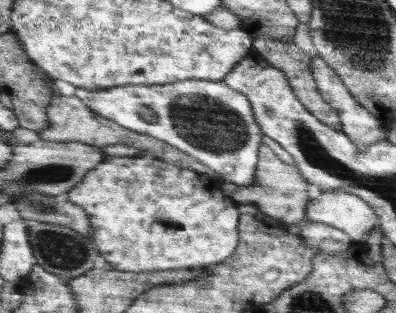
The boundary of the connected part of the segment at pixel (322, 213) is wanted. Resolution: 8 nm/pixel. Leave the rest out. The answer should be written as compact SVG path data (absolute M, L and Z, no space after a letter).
M327 190L321 192L315 199L308 200L306 212L304 213L311 222L325 224L347 233L353 242L359 242L362 246L366 244L376 224L380 223L380 215L367 202L358 195L341 190Z

